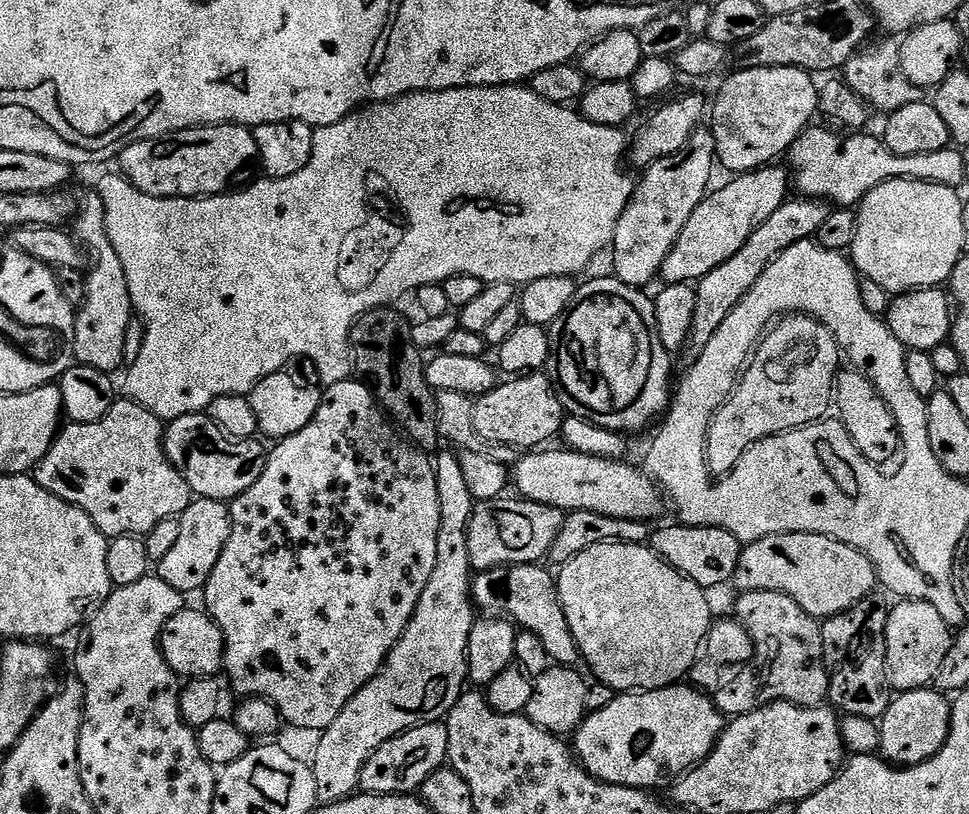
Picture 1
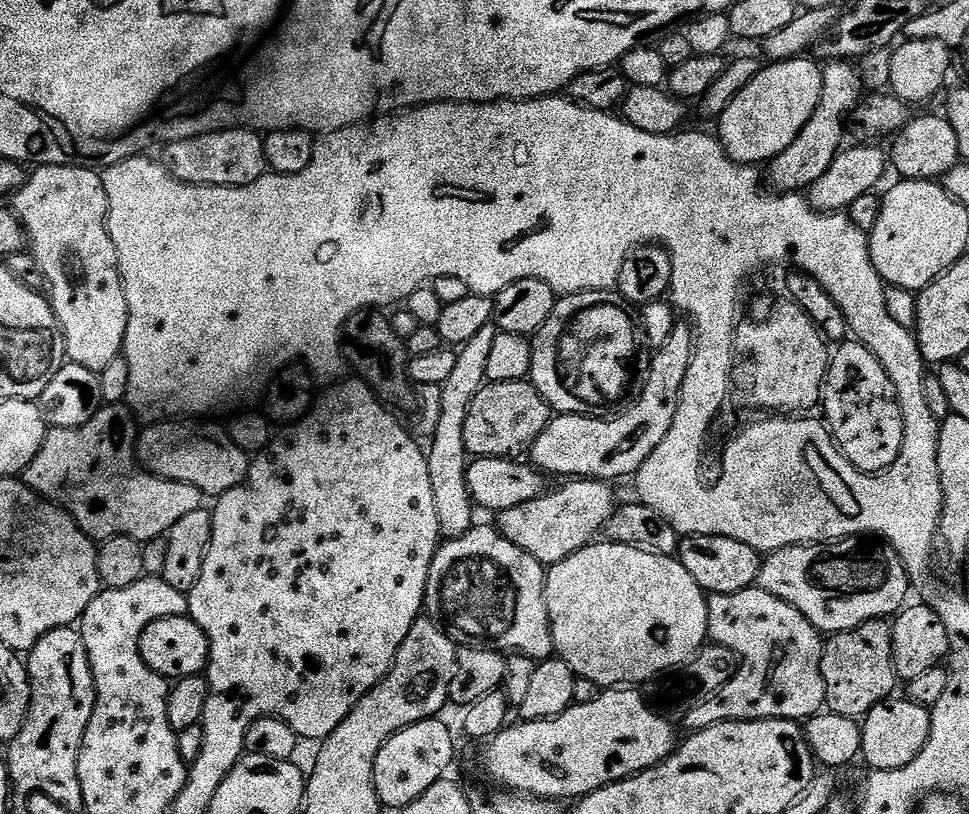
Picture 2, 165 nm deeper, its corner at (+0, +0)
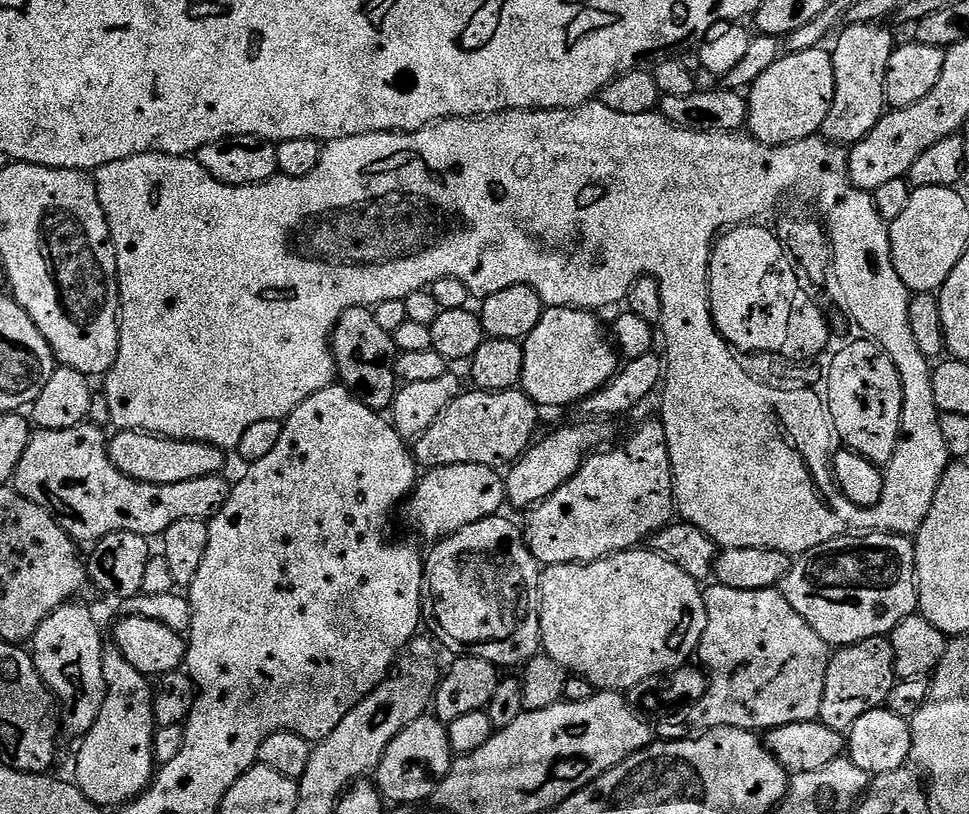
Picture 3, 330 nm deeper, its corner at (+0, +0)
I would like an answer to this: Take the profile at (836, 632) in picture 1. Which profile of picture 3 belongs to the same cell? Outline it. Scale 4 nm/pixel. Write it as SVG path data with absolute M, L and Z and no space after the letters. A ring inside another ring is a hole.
M879 636L833 651L826 670L824 701L820 707L819 721L832 730L847 733L854 722L862 718L862 714L887 705L888 695L897 679L891 639Z

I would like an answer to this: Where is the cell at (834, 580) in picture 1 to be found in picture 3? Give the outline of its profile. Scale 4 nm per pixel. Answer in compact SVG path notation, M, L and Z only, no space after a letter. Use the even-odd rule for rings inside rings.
M890 532L840 536L837 540L832 540L823 548L816 548L813 552L805 552L803 556L795 557L792 561L792 569L789 570L784 579L782 591L786 598L786 602L790 602L790 606L794 606L794 610L798 610L798 614L802 614L802 618L818 634L818 638L822 638L830 646L857 644L858 642L866 642L870 638L878 638L879 636L885 638L891 637L892 631L895 630L904 619L913 615L918 608L915 543L913 543L909 537L897 536Z

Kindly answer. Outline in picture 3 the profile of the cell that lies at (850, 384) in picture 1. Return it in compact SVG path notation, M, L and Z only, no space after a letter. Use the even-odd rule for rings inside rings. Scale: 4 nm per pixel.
M867 338L859 339L835 354L828 370L826 403L833 431L846 443L843 445L877 466L886 466L900 441L901 378L882 347Z

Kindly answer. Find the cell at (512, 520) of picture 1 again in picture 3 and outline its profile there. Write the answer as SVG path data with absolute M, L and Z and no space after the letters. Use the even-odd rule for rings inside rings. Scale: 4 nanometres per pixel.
M659 419L646 421L621 448L604 451L600 450L589 456L574 478L570 478L559 490L550 494L550 498L546 498L527 513L528 525L525 523L522 531L537 564L589 564L612 556L615 552L626 552L630 548L643 545L667 524L673 523L676 495L672 481L672 463L666 430Z

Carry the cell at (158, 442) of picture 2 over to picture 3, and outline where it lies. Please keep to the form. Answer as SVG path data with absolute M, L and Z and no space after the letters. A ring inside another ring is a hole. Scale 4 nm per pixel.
M148 432L115 433L116 437L108 440L108 453L130 478L143 484L173 484L174 482L190 482L190 478L206 478L223 473L225 449L215 448L193 440L171 440L165 436L152 436Z

